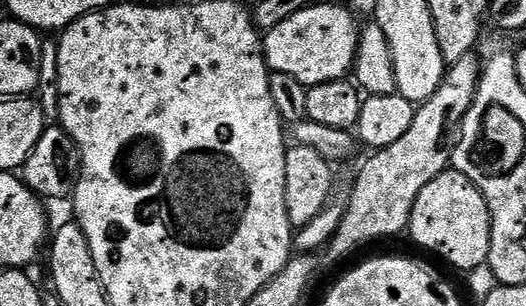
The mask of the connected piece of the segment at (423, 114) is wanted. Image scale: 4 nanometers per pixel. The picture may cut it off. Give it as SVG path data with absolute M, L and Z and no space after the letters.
M476 53L468 54L448 67L439 88L435 88L435 96L417 106L415 120L411 120L411 128L407 128L406 134L395 140L395 144L368 155L370 158L362 164L357 179L351 182L349 207L323 258L325 256L329 262L341 262L360 246L376 238L389 238L400 230L402 233L408 227L419 192L423 192L435 176L450 169L461 122L467 116L479 88L483 62L477 57Z

